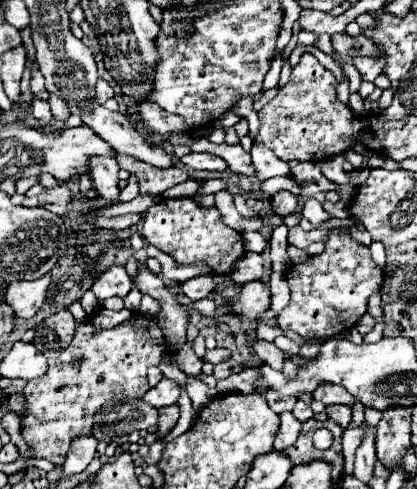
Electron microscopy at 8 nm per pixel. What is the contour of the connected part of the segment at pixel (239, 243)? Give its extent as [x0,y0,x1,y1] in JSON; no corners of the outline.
[141,198,244,275]

